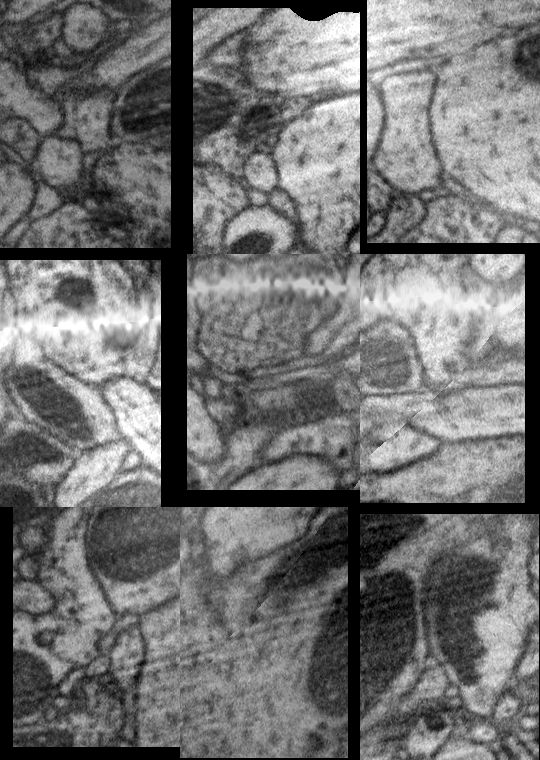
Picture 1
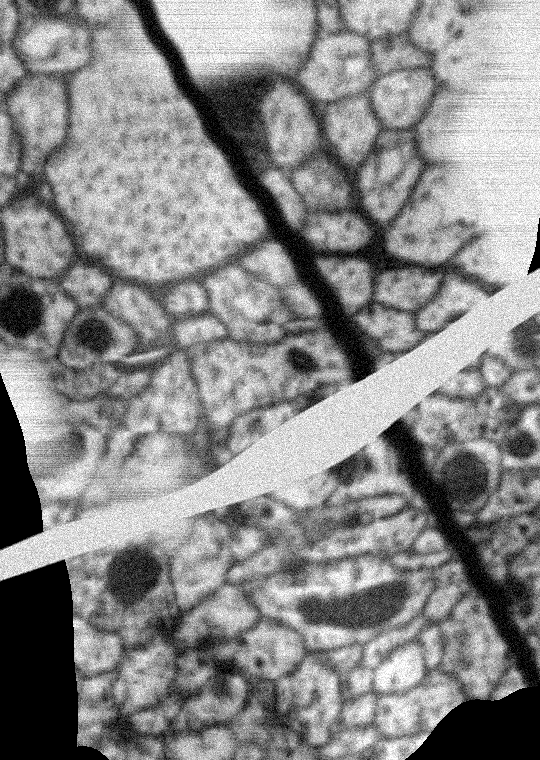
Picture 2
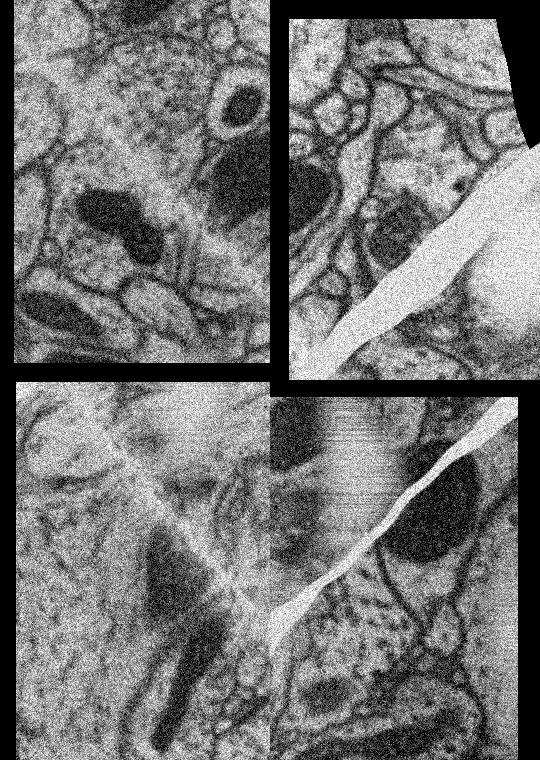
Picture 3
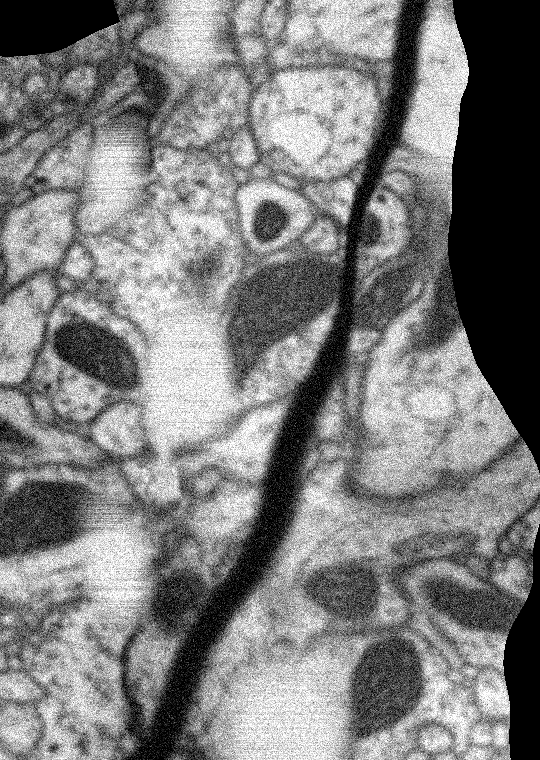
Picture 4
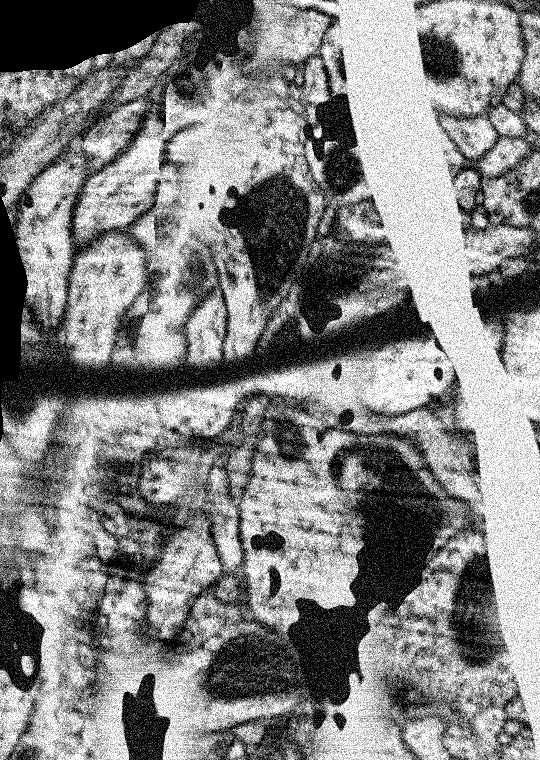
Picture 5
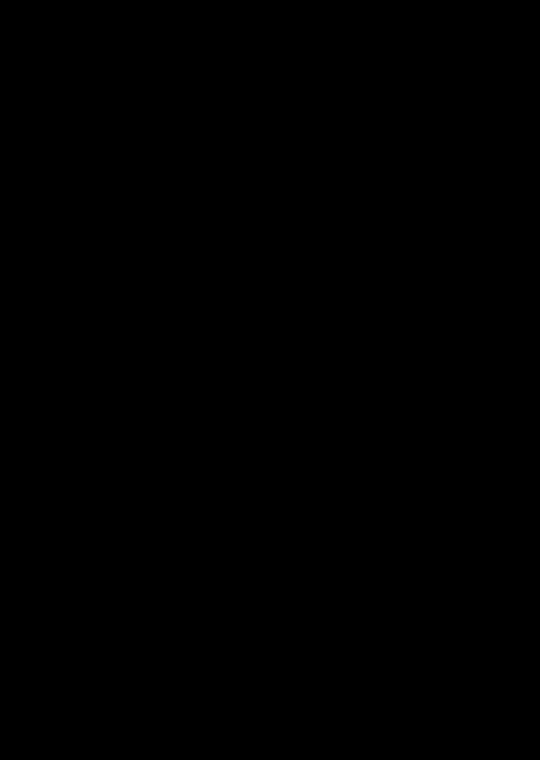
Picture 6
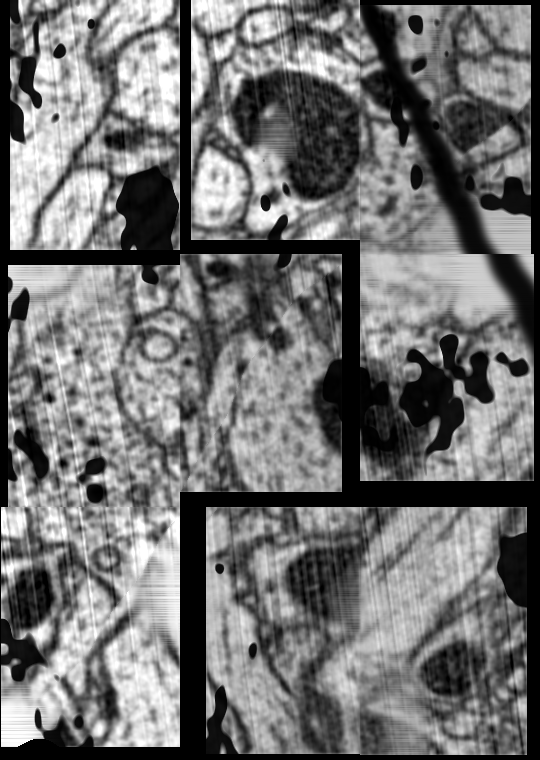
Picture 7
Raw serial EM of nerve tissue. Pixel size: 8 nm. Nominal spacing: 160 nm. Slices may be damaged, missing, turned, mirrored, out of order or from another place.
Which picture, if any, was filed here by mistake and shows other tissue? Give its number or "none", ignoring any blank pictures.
2

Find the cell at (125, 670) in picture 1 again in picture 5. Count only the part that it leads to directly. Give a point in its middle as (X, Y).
(224, 517)

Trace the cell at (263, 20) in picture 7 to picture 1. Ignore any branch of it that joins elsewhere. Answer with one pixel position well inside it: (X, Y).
(57, 163)

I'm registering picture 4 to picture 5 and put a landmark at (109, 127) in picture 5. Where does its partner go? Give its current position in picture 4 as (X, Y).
(62, 148)

